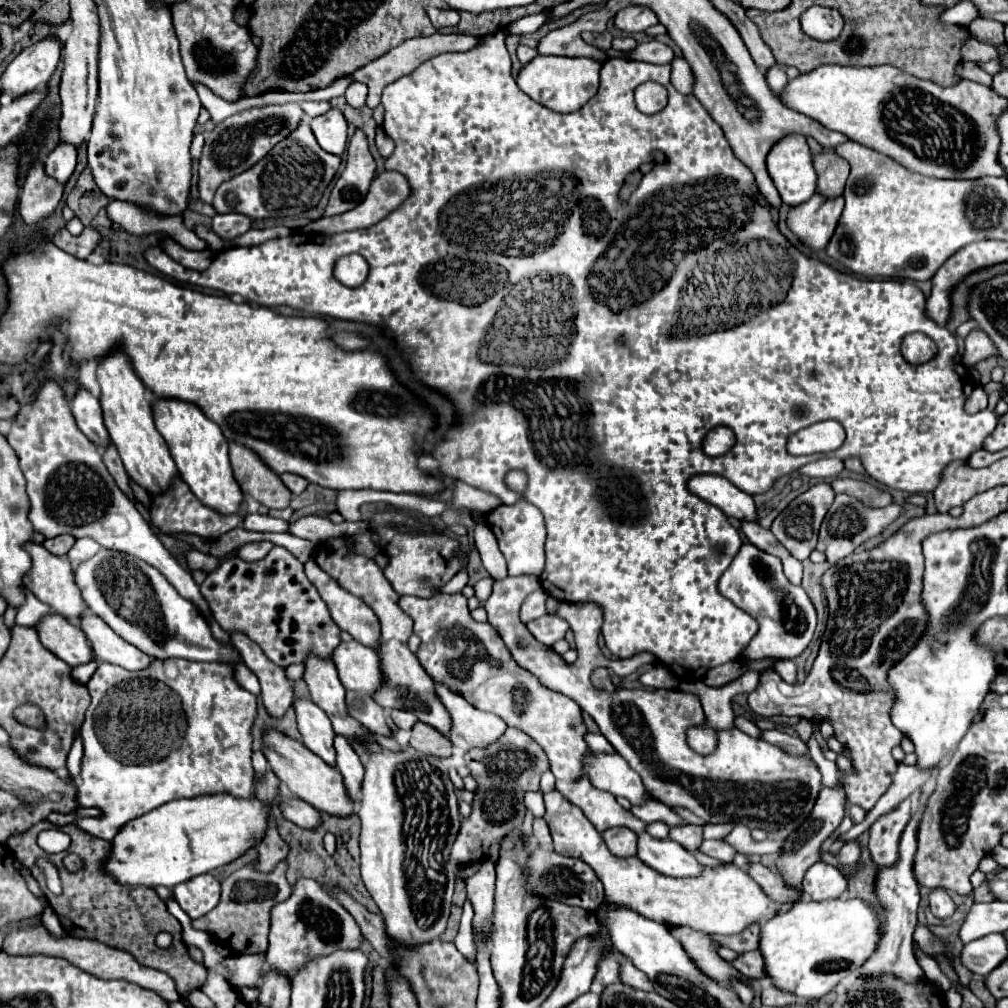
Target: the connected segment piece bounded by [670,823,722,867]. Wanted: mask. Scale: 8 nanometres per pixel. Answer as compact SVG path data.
M686 823L686 825L674 825L674 827L670 827L670 839L676 841L676 843L680 843L682 847L686 847L704 866L714 867L722 864L722 862L717 859L708 859L707 856L698 849L702 831L704 831L702 825L690 825L690 823Z

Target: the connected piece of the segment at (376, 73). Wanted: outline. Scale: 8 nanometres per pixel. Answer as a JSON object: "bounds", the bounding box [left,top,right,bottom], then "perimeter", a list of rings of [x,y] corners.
{"bounds":[346,33,480,109],"perimeter":[[[434,33],[430,37],[416,37],[416,39],[408,39],[406,43],[394,47],[392,51],[388,51],[386,55],[374,59],[372,63],[368,63],[366,67],[354,71],[350,77],[354,81],[362,81],[362,83],[352,83],[348,89],[346,89],[346,101],[352,105],[352,107],[364,107],[364,101],[366,101],[366,95],[368,95],[368,107],[374,109],[376,105],[380,105],[380,97],[382,97],[382,89],[390,83],[394,83],[396,79],[408,75],[410,71],[414,71],[420,63],[428,61],[430,57],[436,57],[440,53],[448,53],[448,51],[470,51],[474,47],[480,45],[480,37],[474,37],[474,35],[460,35],[460,33],[452,33],[452,35],[444,35],[444,33]]]}

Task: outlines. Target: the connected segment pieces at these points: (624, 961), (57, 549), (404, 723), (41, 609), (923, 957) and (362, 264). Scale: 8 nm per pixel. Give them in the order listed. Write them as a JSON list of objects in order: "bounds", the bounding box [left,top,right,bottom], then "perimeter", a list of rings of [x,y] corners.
[{"bounds":[616,953,654,991],"perimeter":[[[616,953],[618,963],[620,963],[620,981],[634,987],[634,989],[642,989],[642,991],[654,991],[654,987],[650,985],[650,979],[640,971],[634,969],[634,963],[630,963],[628,957],[624,957],[622,953]]]},{"bounds":[42,535,74,557],"perimeter":[[[62,535],[62,537],[54,537],[54,539],[46,539],[42,545],[52,553],[52,555],[58,555],[58,557],[64,557],[68,551],[70,551],[70,547],[74,545],[74,537],[66,537],[66,535]]]},{"bounds":[390,709,416,729],"perimeter":[[[394,709],[394,711],[390,711],[390,717],[396,723],[396,727],[400,727],[400,729],[412,729],[414,723],[416,723],[416,717],[412,713],[408,713],[408,711]]]},{"bounds":[16,589,52,627],"perimeter":[[[24,589],[24,593],[26,593],[26,603],[18,611],[16,623],[22,627],[38,627],[44,617],[52,615],[52,609],[48,605],[42,605],[42,601],[38,601],[28,589]]]},{"bounds":[913,945,950,991],"perimeter":[[[913,945],[914,955],[916,957],[916,961],[918,961],[918,965],[924,969],[924,975],[926,975],[926,979],[928,981],[934,981],[940,989],[944,989],[944,991],[948,991],[950,989],[950,981],[944,977],[944,973],[938,969],[938,965],[936,965],[936,961],[926,953],[926,951],[922,951],[922,949],[916,949],[916,946]]]},{"bounds":[334,255,368,287],"perimeter":[[[358,255],[340,257],[334,267],[334,277],[348,287],[362,285],[366,281],[366,275],[368,275],[368,263]]]}]

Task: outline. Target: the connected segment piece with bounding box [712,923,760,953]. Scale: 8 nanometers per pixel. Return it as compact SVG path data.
M752 923L742 933L736 933L736 935L712 935L712 941L716 941L720 947L728 947L736 953L754 951L754 949L758 949L758 931L760 931L760 925Z

